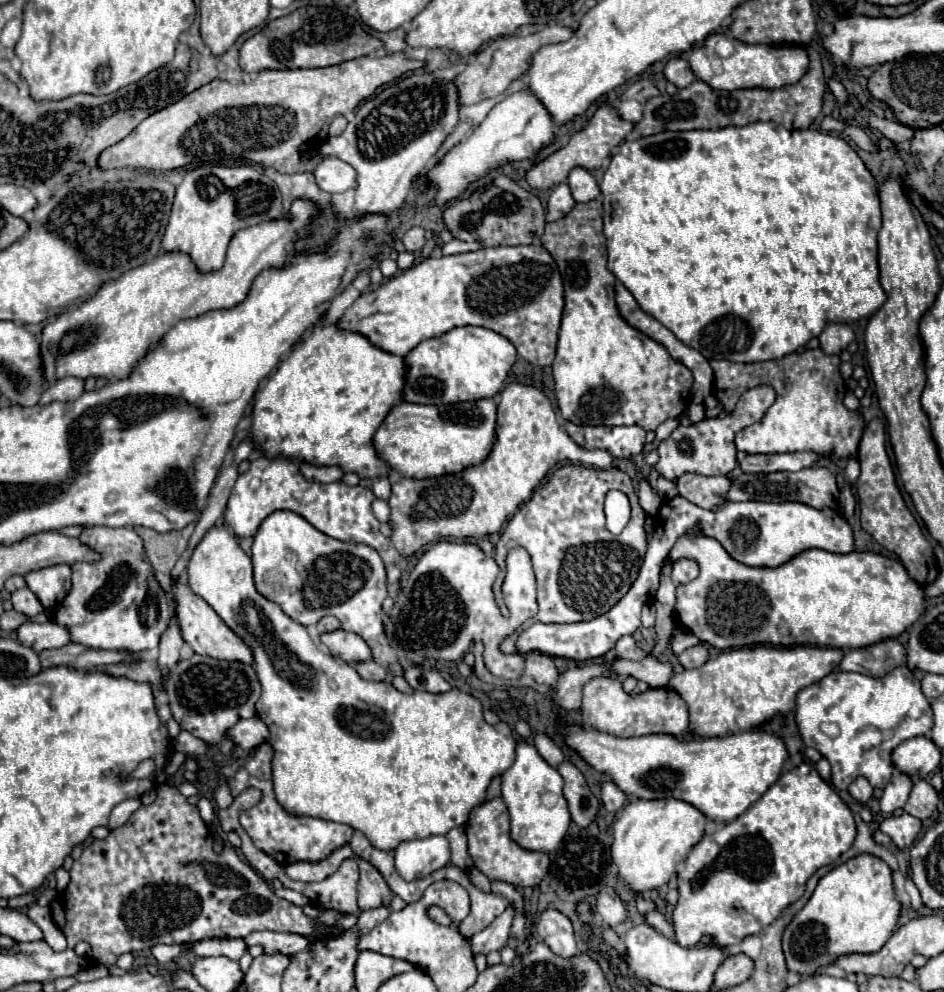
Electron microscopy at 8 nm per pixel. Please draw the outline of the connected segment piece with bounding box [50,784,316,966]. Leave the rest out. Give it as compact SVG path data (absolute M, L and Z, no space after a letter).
M160 784L158 786L158 798L150 804L150 806L142 806L138 812L134 812L130 816L130 820L116 828L116 830L110 830L110 834L104 838L104 840L94 840L90 846L86 846L82 850L82 856L74 862L74 866L70 868L70 884L64 892L58 892L56 898L50 902L50 912L52 912L52 920L56 924L56 928L62 930L62 934L66 936L68 940L68 946L74 948L80 940L88 942L92 946L92 952L94 952L94 958L104 964L104 966L112 966L116 964L118 956L124 954L124 952L140 952L140 950L146 950L146 948L152 948L156 944L184 944L184 942L198 942L198 940L204 940L204 938L246 938L250 932L254 930L274 930L274 932L294 932L294 934L302 934L302 936L310 936L314 930L316 930L316 922L314 918L306 916L302 912L302 908L290 904L288 900L282 900L278 898L270 886L266 884L266 880L244 860L240 860L240 856L236 854L234 848L226 848L222 854L216 854L212 850L212 834L208 830L208 826L204 824L204 820L200 818L198 814L198 808L188 804L188 800L178 792L176 786L170 786L170 784Z

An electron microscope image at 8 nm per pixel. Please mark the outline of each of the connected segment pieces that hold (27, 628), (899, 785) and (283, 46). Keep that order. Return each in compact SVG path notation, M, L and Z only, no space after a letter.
M28 622L16 630L16 640L22 646L28 646L36 652L42 652L48 648L66 646L70 642L70 634L66 628L62 628L54 622L44 622L44 624Z
M894 770L890 784L884 788L884 794L880 798L880 810L884 814L894 814L898 808L906 804L910 788L912 788L912 780L906 774Z
M304 6L288 16L272 20L266 28L248 38L240 48L240 68L248 74L270 70L296 70L296 68L324 68L346 60L368 56L384 44L366 34L362 26L338 8Z

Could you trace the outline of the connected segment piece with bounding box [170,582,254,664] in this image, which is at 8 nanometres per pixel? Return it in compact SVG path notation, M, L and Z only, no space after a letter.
M182 582L182 584L178 584L178 588L172 588L170 592L172 592L174 600L178 600L178 624L182 630L182 638L194 648L196 654L206 654L206 656L212 656L218 660L238 660L244 664L252 664L252 660L254 660L252 648L240 636L236 636L224 624L224 620L200 596L192 594L188 584Z

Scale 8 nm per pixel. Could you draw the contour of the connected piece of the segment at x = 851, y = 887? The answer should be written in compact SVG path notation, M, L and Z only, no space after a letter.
M870 854L850 858L820 878L808 904L786 926L782 948L792 972L812 976L816 970L848 954L878 952L896 928L900 902L894 896L892 870Z

